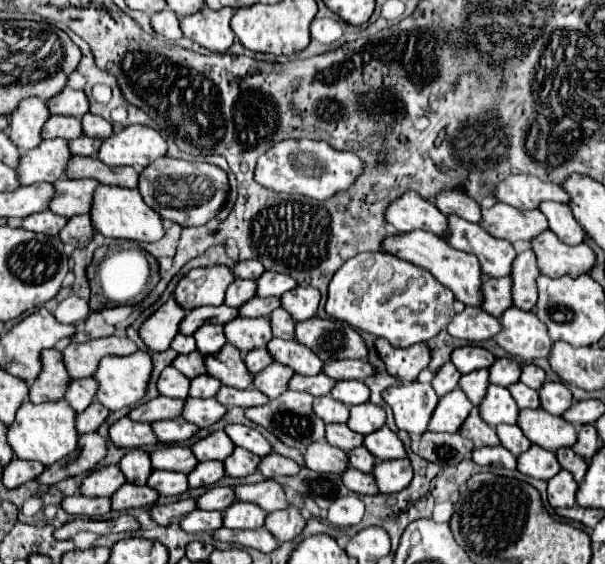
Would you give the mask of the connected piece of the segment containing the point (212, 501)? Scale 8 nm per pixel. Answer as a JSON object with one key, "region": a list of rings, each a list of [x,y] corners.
{"region":[[[210,488],[202,496],[196,498],[196,504],[200,510],[226,510],[236,500],[232,488]]]}

